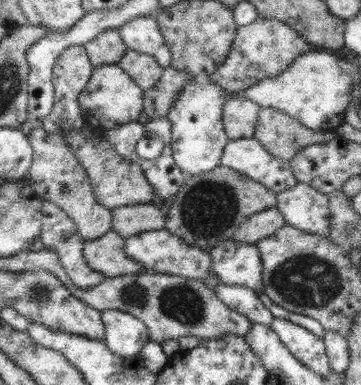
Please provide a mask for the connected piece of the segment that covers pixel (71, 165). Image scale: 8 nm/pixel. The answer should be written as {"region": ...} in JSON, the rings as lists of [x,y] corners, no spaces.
{"region":[[[30,114],[19,129],[28,137],[34,152],[27,184],[33,188],[35,194],[42,199],[52,201],[64,210],[64,213],[74,222],[79,238],[83,241],[101,238],[112,230],[111,210],[96,201],[96,197],[92,194],[90,177],[76,155],[70,151],[64,135],[49,133],[44,129],[41,119]]]}

